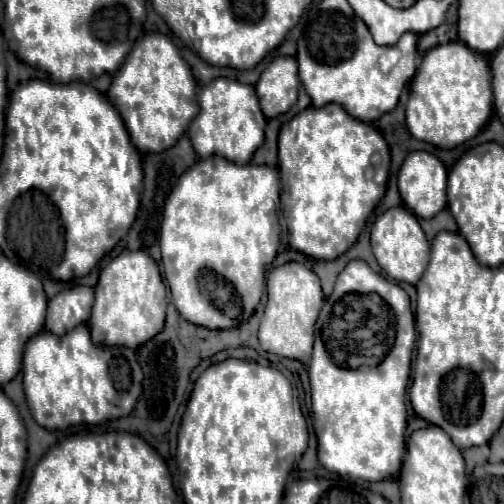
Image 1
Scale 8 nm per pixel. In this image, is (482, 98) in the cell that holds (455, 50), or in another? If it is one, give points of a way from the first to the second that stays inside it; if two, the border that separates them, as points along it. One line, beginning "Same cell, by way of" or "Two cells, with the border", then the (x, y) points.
Same cell, by way of (471, 60), (485, 93)

